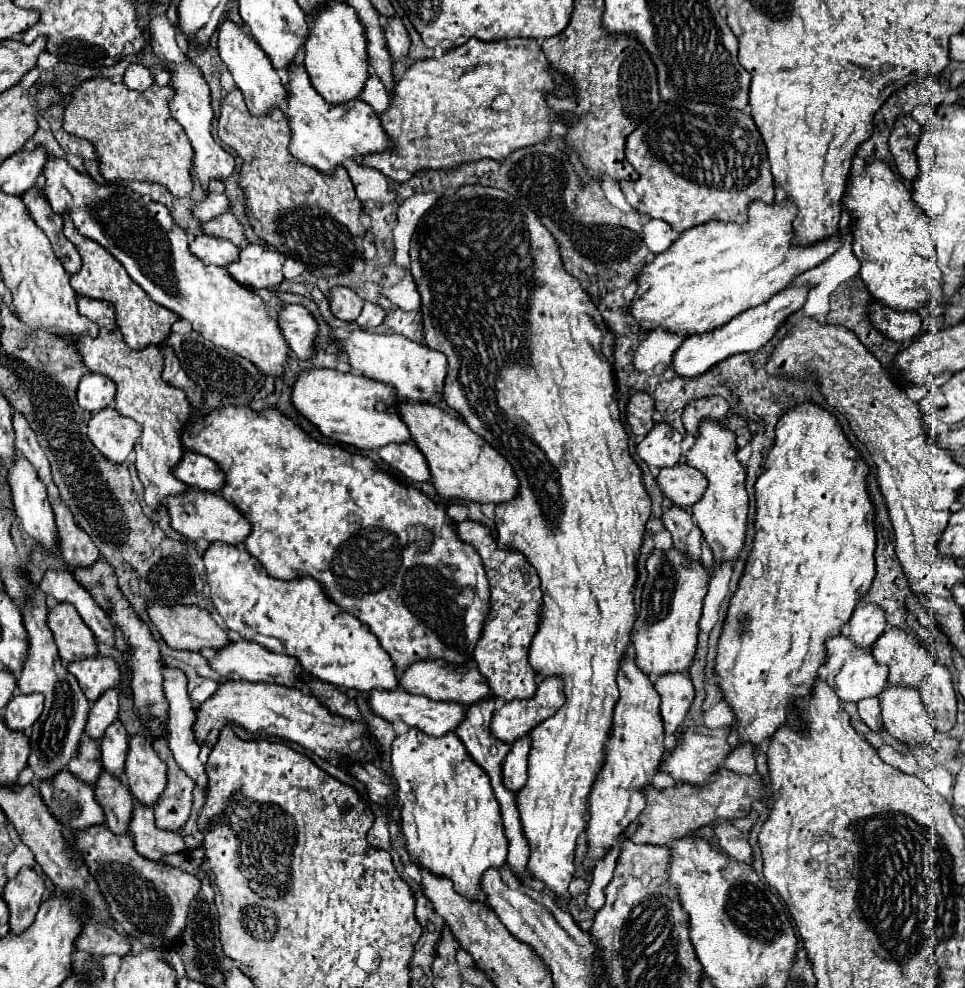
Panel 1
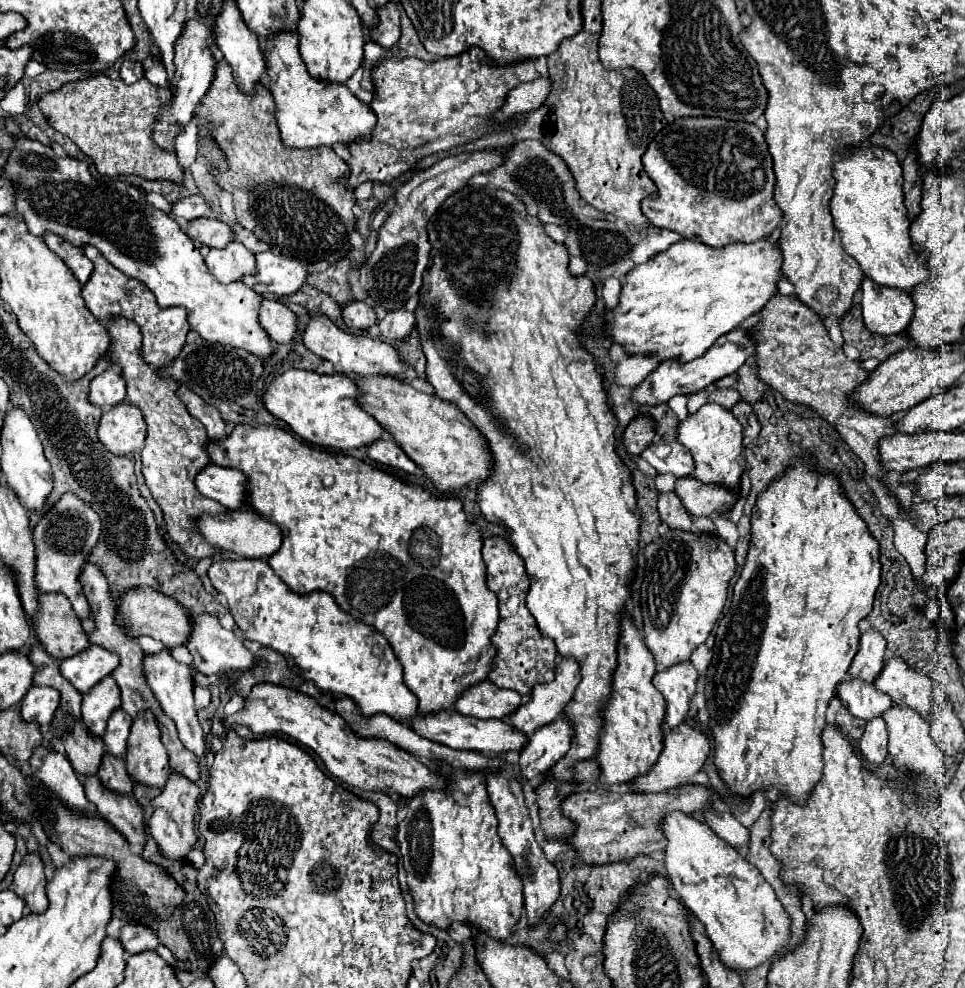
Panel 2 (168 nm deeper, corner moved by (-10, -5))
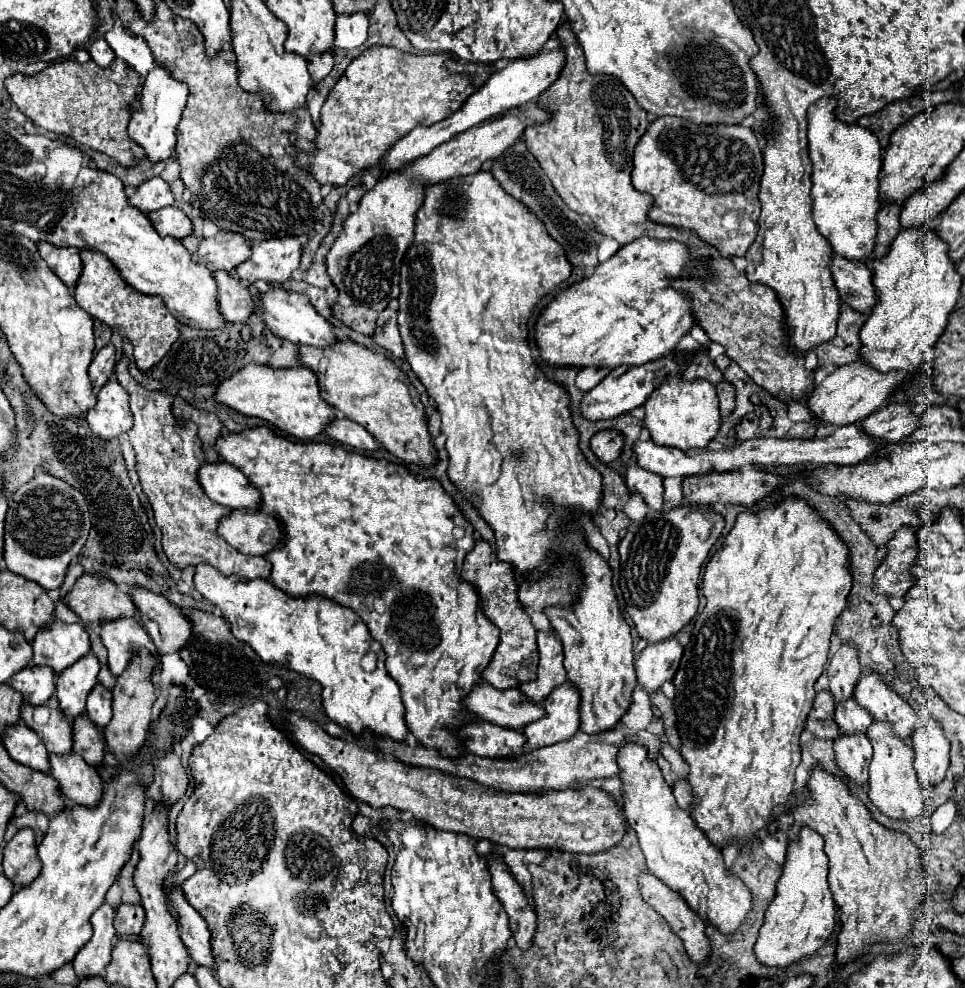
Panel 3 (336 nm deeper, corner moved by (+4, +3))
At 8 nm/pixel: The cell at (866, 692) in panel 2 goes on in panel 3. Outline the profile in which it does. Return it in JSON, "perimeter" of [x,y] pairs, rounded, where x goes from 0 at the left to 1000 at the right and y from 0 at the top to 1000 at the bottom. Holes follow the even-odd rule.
{"perimeter":[[[879,706],[866,711],[866,733],[870,735],[873,743],[883,741],[897,741],[899,733],[904,733],[904,725],[897,717],[893,717],[887,706]]]}

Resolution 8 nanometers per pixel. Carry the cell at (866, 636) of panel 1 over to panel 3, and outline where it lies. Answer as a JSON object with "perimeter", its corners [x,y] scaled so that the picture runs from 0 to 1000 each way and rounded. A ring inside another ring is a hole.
{"perimeter":[[[873,652],[868,660],[858,668],[856,682],[860,688],[860,698],[864,709],[877,709],[883,704],[885,694],[893,682],[893,674],[889,668],[889,658],[885,652]]]}

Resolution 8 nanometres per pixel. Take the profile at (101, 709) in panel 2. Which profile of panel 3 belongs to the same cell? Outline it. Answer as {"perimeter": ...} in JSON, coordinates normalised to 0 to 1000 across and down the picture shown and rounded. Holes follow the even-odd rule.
{"perimeter":[[[87,664],[87,668],[81,668],[70,676],[70,680],[64,680],[58,690],[58,702],[62,717],[70,727],[81,727],[89,719],[89,706],[95,700],[95,696],[102,692],[102,678],[104,672],[99,664]]]}

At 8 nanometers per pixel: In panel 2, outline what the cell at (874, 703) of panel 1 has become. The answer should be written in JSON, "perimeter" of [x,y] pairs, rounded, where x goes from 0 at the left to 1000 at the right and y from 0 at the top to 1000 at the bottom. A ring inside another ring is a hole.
{"perimeter":[[[906,727],[897,733],[893,747],[889,749],[889,759],[893,763],[893,769],[897,769],[902,773],[902,777],[910,777],[918,765],[920,753],[920,745],[918,745],[918,733],[914,727]]]}

